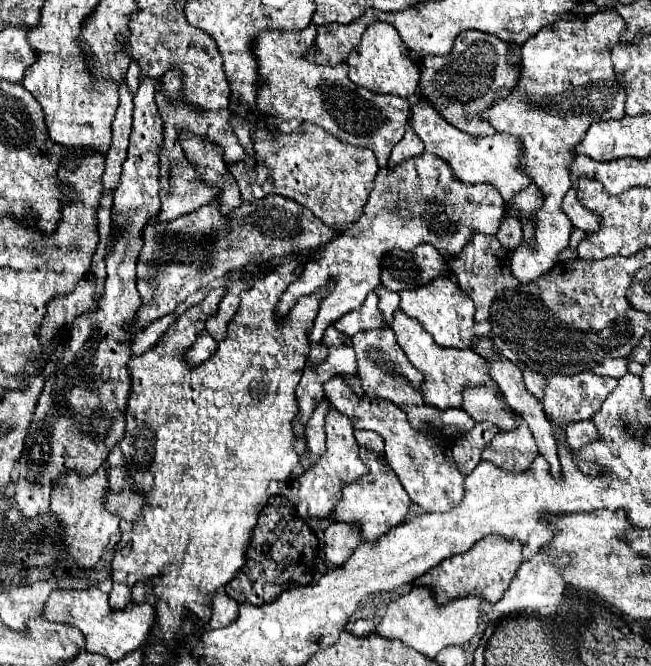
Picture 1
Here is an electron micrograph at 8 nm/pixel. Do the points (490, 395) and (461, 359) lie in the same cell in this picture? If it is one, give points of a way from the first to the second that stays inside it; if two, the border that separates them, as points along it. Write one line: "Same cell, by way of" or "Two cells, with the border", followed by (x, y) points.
Two cells, with the border (461, 407), (463, 402), (463, 391), (467, 389), (468, 386), (487, 385), (487, 383), (491, 382)

